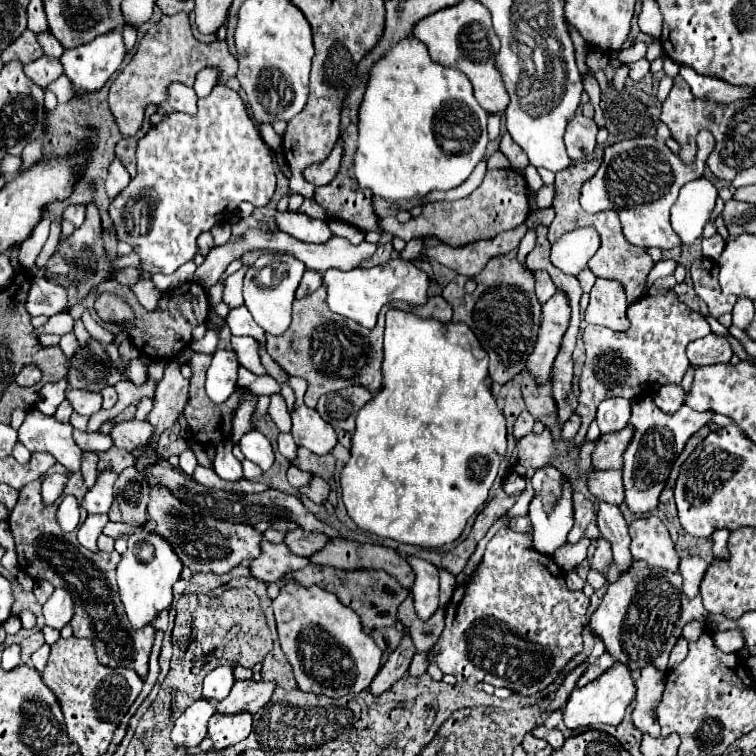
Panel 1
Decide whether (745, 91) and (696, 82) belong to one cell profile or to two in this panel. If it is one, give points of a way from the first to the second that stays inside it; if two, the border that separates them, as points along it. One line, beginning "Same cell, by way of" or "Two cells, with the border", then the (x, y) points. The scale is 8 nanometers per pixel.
Same cell, by way of (698, 90)

